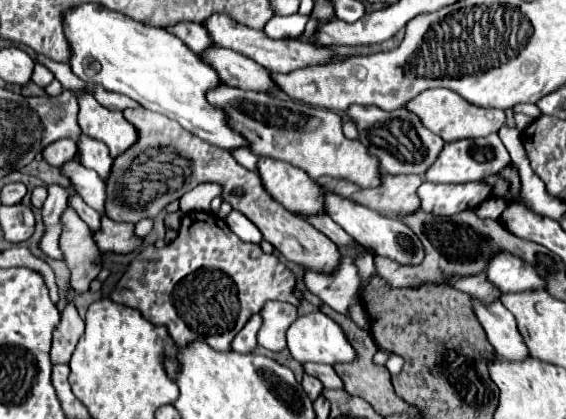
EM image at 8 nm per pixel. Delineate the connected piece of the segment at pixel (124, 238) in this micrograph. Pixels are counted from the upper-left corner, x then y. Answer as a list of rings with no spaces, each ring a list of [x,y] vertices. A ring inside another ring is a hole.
[[[109,217],[101,219],[101,227],[93,233],[93,241],[101,251],[129,253],[141,245],[141,239],[135,237],[131,223],[115,223]]]

